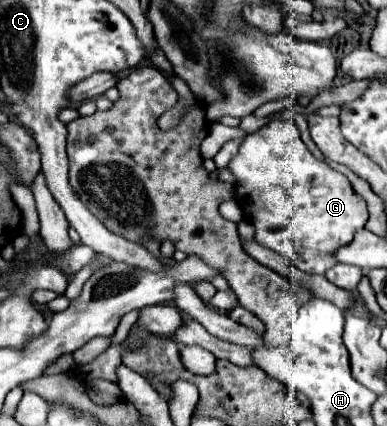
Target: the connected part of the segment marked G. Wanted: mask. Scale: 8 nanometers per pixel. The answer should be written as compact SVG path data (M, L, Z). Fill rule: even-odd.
M270 121L256 133L246 135L238 155L228 165L234 175L234 199L240 205L244 219L254 225L254 239L292 261L298 271L326 273L336 265L334 251L354 241L354 235L364 229L368 221L366 201L354 191L346 175L332 169L324 161L316 159L304 141L294 121Z

